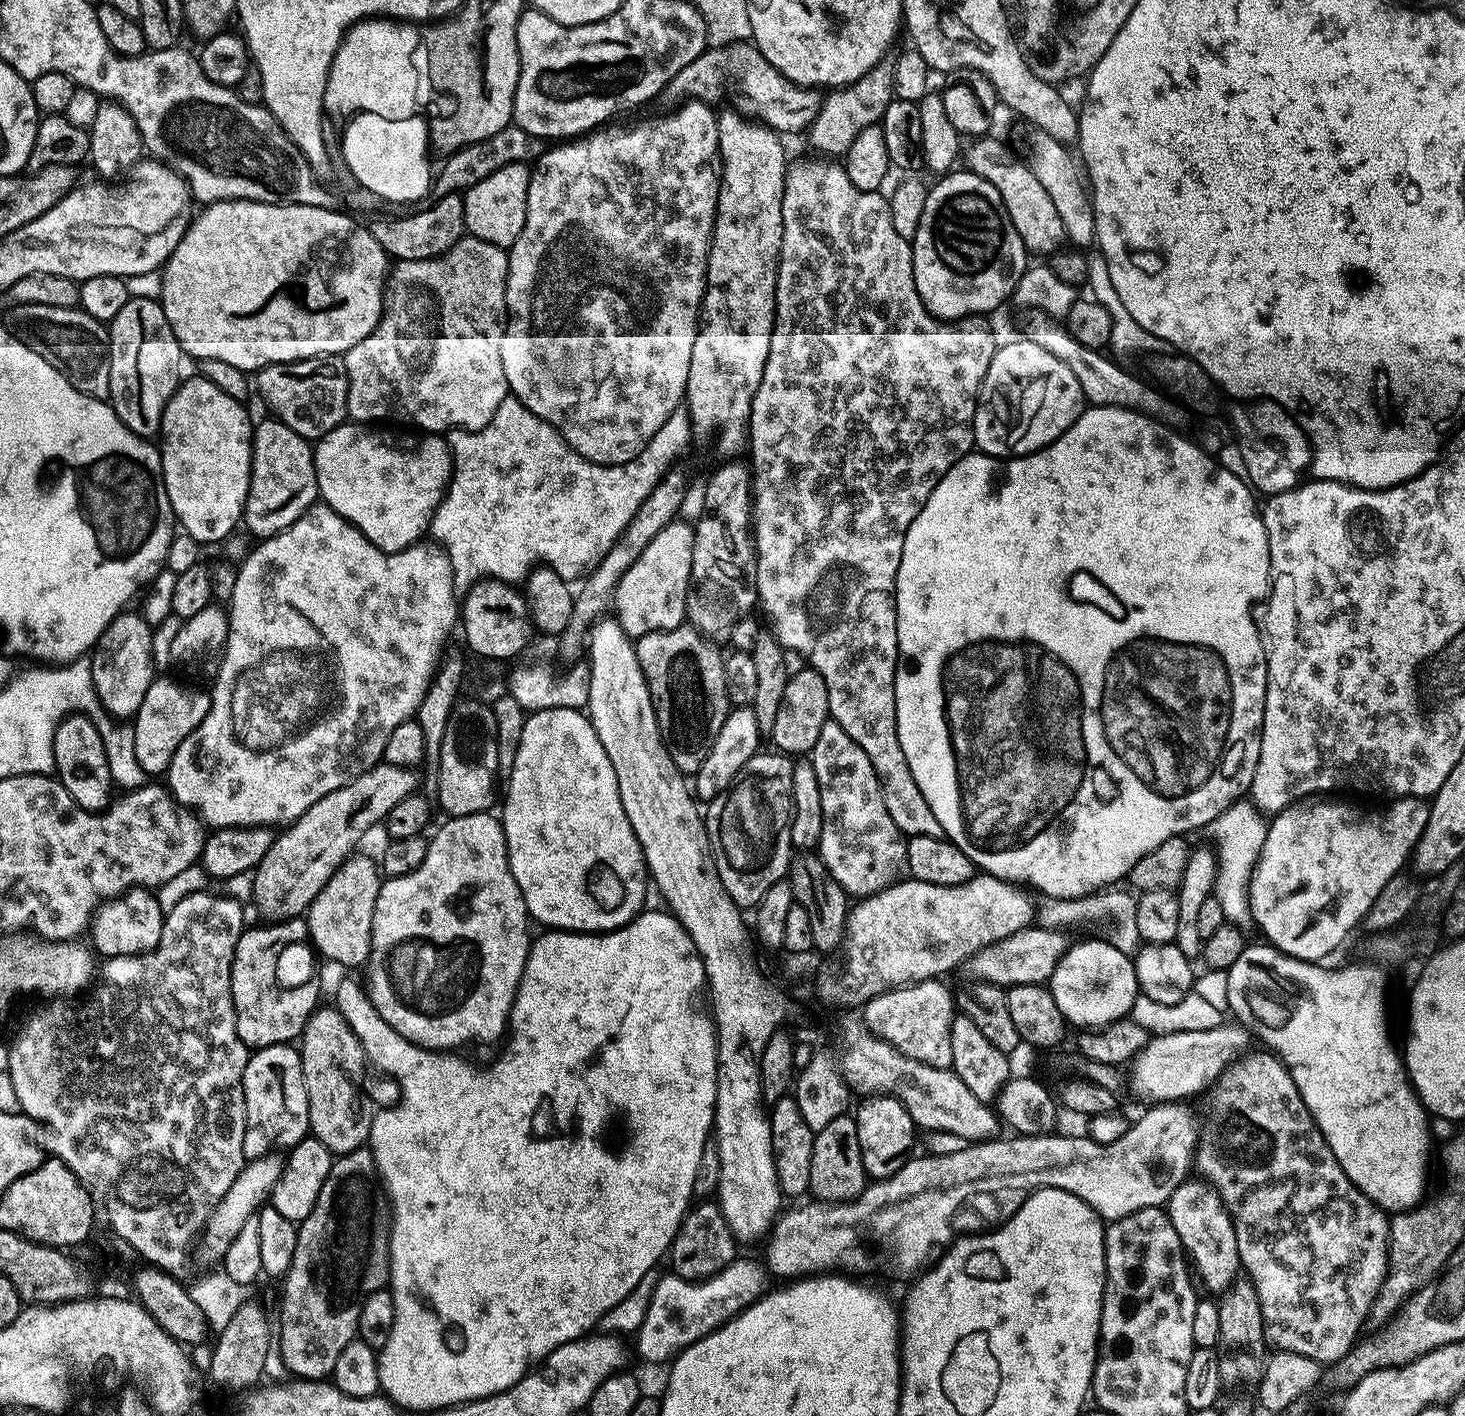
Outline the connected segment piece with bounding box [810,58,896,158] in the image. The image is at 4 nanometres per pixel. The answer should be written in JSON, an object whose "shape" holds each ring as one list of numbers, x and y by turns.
{"shape":[[883,58,866,74,862,74,862,78,852,84,845,84,843,88,829,91,821,99,820,109,810,129,812,144,820,151,817,153,828,158,843,157,850,150,850,142,854,142,854,138,858,138,866,126,881,123,886,108,894,99,892,87,895,65,895,59]]}

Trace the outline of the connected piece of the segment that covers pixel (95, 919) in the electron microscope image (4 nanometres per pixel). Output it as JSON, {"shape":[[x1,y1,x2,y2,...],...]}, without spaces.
{"shape":[[133,886,127,892,105,899,90,917,91,947,105,958,114,956,138,956,149,953,162,938,162,926,166,913,159,908,155,891]]}

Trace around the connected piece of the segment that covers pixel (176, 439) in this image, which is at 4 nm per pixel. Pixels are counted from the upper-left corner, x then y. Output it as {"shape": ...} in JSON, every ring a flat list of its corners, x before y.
{"shape":[[193,376,193,380,185,379,181,383,162,414,158,447,172,515,185,533,191,535,199,545,207,546,226,539,235,530,236,524,238,528,244,515,244,503,248,497,252,473,254,420,248,417,241,401,230,398,230,394,223,390,218,390,218,386,214,386,214,382,204,376]]}

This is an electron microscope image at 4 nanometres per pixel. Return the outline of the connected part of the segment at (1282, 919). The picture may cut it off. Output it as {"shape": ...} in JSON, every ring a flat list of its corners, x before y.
{"shape":[[1401,796,1393,799,1389,808,1380,808,1377,812,1363,812,1362,809,1355,808,1352,804,1339,804,1336,800,1328,799,1332,798,1308,798,1303,802,1291,804,1289,808,1284,808,1271,817,1266,842,1260,851,1260,861,1256,863,1256,869,1252,873,1252,881,1248,885,1248,901,1249,907,1252,909,1252,919,1255,927,1258,926,1264,931,1263,939,1272,947,1277,948,1278,951,1285,952,1287,956,1313,962,1325,957,1345,937,1345,933,1349,933,1351,928,1357,927,1368,915,1374,898,1378,898,1378,894,1382,894,1386,882,1401,875,1403,868,1400,867,1409,863,1416,844,1420,841,1422,830,1426,830,1426,822,1428,821,1429,805,1423,799,1414,796]]}

